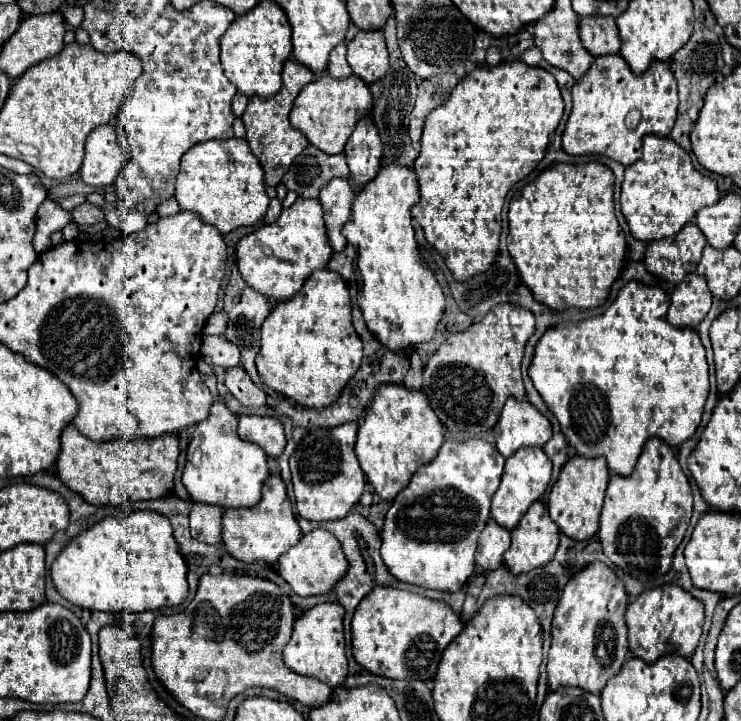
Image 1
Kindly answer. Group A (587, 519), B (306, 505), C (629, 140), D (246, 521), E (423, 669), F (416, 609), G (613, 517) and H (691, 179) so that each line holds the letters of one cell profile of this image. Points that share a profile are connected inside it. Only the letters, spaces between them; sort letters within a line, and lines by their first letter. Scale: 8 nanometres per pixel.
A
B
C
D
E F
G
H

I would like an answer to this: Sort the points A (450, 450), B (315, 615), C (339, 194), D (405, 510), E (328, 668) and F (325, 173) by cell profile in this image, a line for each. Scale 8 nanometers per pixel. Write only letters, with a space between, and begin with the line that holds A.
A D
B E
C
F

